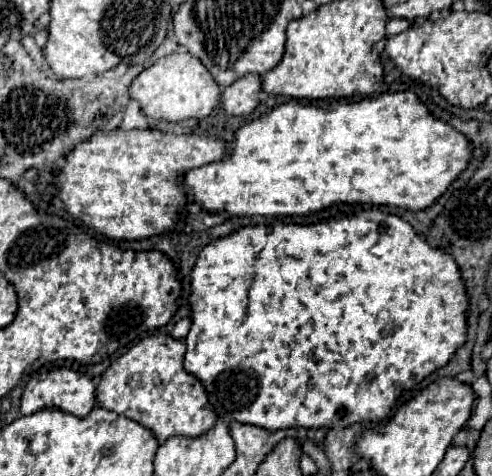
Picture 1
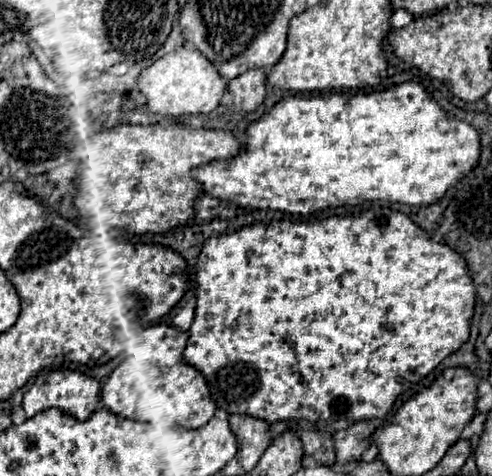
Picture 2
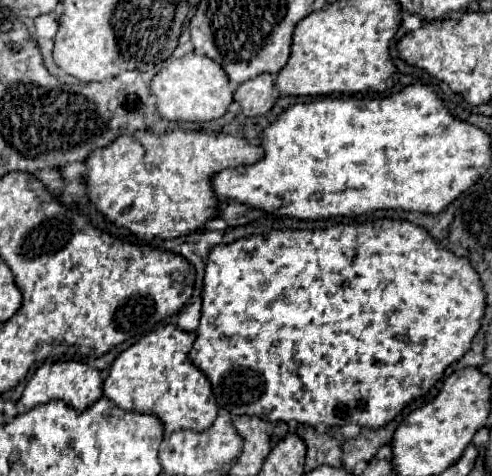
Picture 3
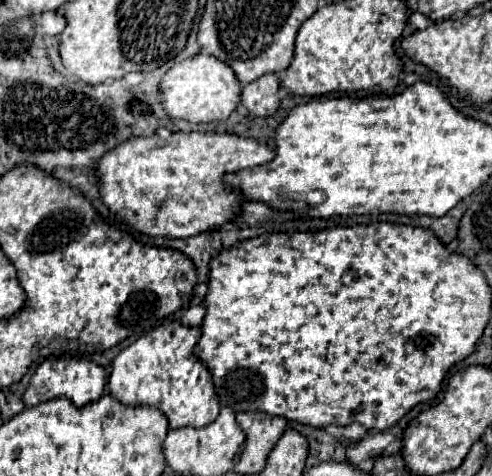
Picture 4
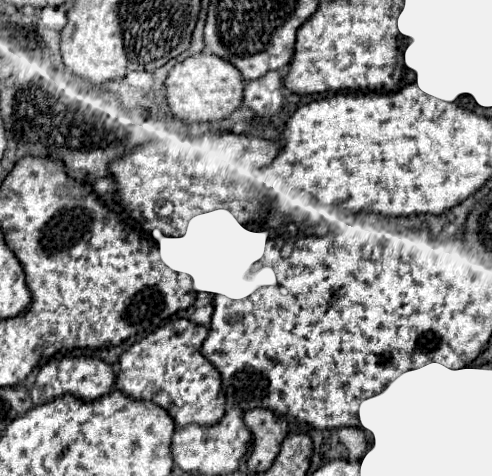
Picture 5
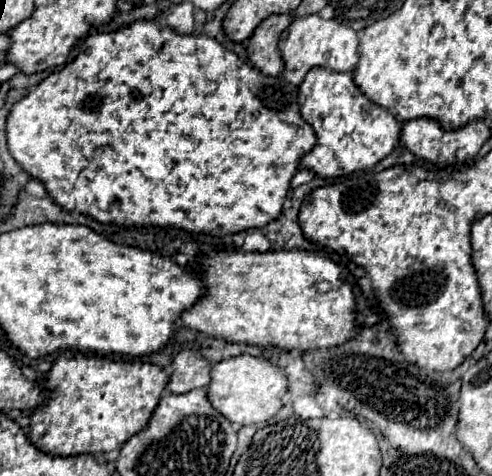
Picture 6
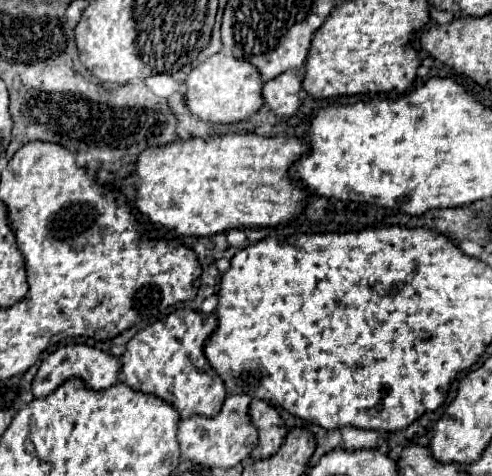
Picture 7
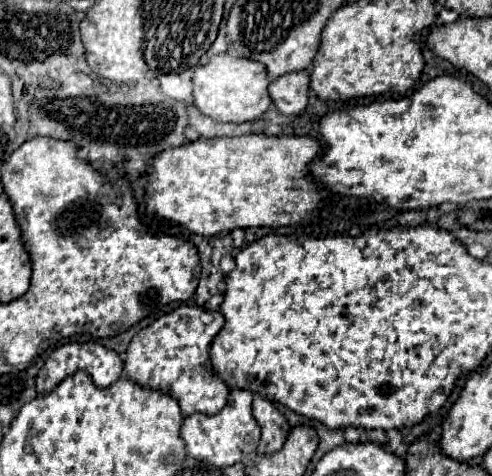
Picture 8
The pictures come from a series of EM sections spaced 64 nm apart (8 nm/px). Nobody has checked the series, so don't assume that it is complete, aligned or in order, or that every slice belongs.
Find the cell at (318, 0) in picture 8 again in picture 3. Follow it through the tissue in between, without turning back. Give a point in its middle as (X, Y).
(247, 25)

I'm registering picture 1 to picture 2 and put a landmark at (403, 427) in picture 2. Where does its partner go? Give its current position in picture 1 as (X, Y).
(405, 433)

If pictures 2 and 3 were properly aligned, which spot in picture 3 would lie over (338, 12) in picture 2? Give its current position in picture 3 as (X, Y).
(340, 18)

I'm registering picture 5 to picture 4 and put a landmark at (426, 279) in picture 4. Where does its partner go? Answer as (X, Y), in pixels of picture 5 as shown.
(430, 280)

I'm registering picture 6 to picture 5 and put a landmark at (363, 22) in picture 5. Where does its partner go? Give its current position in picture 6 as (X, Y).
(85, 424)

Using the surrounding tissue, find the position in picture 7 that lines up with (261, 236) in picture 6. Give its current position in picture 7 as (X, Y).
(232, 243)

